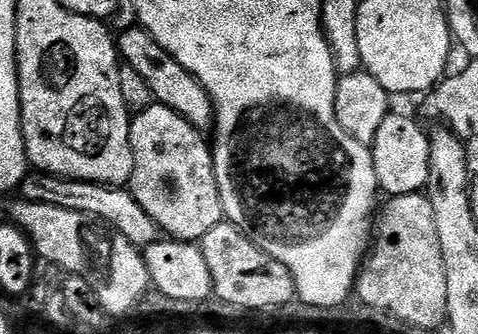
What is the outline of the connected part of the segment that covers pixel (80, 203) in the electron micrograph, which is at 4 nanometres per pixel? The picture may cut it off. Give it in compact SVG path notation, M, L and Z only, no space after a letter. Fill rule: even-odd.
M32 169L20 182L18 195L26 203L58 205L58 209L70 209L85 217L97 215L102 222L109 223L113 227L113 232L124 235L133 245L141 249L160 242L162 238L156 218L137 201L131 190L120 185L87 183L81 179L64 179L54 173Z

